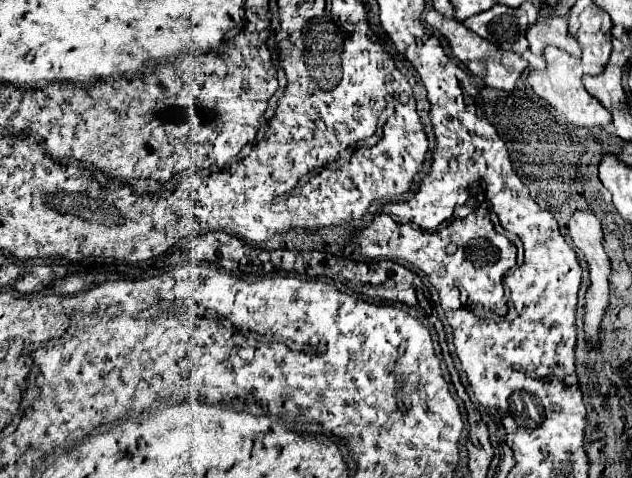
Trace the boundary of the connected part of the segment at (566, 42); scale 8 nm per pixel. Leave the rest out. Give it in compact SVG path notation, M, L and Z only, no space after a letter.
M565 18L537 20L527 30L527 40L529 40L531 52L537 56L543 56L547 46L557 46L561 50L567 50L573 56L581 56L581 48L577 44L577 40L569 34Z

